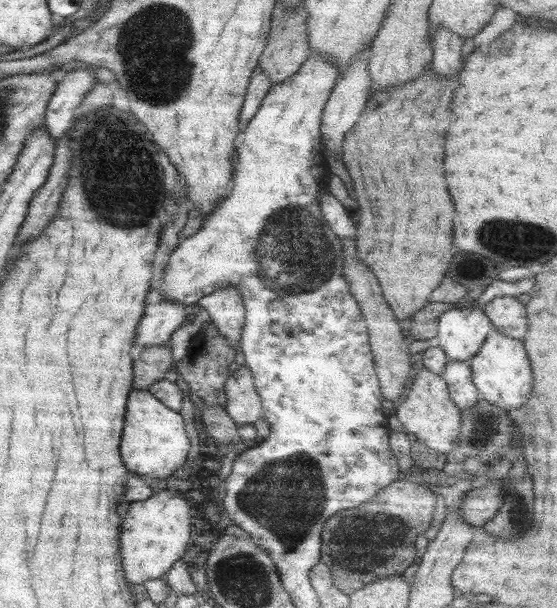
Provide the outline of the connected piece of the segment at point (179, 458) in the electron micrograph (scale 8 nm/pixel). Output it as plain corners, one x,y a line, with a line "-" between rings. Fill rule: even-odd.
132,390
126,402
124,428
120,438
120,460
126,466
130,478
126,480
124,502
144,502
150,498
154,482
168,478
174,470
178,470
186,462
186,454
190,448
190,440
184,430
184,420
180,412
166,408
158,398
154,398
148,390

